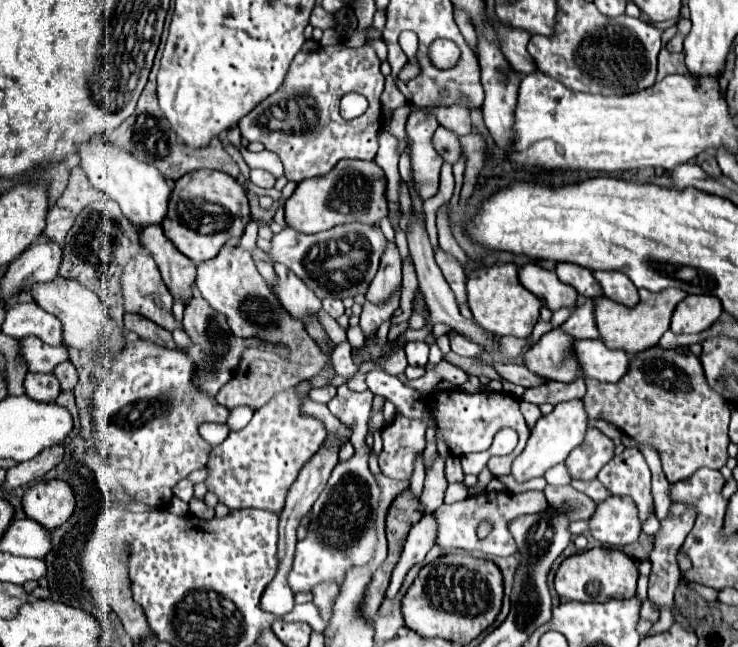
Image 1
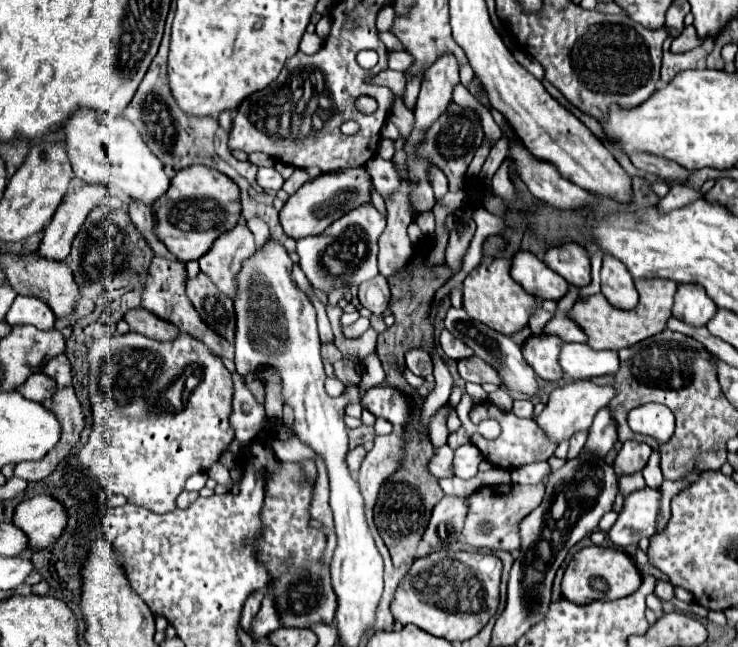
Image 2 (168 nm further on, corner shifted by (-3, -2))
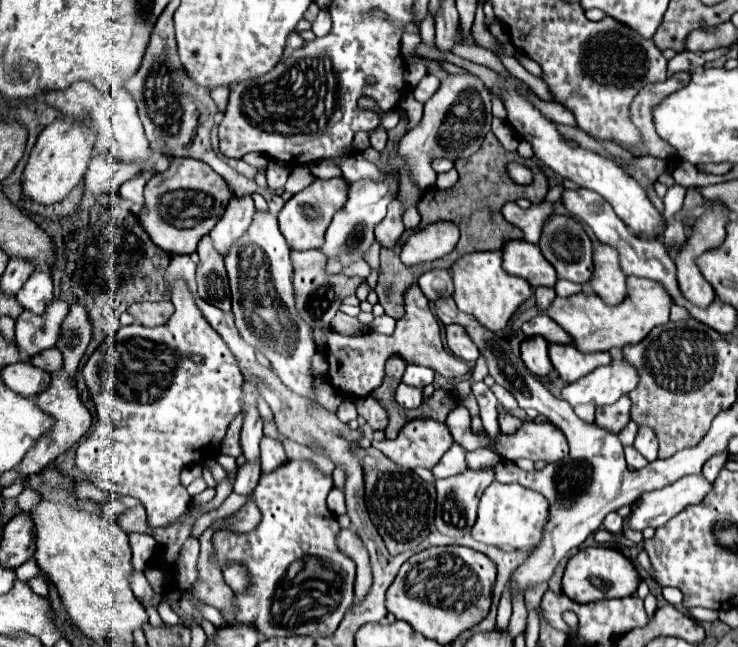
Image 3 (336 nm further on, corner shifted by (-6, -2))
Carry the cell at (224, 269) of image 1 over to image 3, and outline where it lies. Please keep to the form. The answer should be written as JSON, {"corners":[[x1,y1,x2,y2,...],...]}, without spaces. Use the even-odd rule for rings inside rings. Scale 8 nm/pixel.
{"corners":[[250,196,246,198,232,198,224,216,220,218,220,222,214,226,214,230,210,232,212,244,216,246,220,256,226,256,228,250,232,248,232,242,236,242,236,238,242,238,248,232,248,226,252,224,254,218,254,202]]}

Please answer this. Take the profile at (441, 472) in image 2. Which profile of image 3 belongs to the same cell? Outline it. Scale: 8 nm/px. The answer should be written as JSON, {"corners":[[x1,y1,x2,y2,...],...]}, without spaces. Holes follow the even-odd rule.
{"corners":[[420,418,408,422,396,440,372,440,372,446,384,452,390,460,404,468,428,468,432,470,436,462,446,454,448,446,454,444,452,434,444,422,430,418]]}

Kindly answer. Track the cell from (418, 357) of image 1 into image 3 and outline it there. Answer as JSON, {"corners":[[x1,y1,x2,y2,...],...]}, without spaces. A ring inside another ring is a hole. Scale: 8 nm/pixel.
{"corners":[[412,364,406,368,404,378,402,378,402,382,404,382,404,384,410,384,410,386,428,386,432,380,434,380,432,368,412,366]]}

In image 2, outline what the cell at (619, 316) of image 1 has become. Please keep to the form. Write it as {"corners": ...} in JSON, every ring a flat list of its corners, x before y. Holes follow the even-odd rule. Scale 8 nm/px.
{"corners":[[651,278,651,280,637,280,635,282,639,292,639,304,633,310,617,310,613,308,603,294,593,294,577,300,569,312,569,318,581,326,587,334,587,344,593,350,621,350,629,348,657,332,661,332,667,324,667,318,671,316,673,308,673,296,677,292,677,284,673,280,663,278]]}

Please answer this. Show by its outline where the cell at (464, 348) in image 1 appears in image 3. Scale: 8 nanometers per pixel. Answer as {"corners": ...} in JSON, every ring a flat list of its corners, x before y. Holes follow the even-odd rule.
{"corners":[[456,324,446,326,446,344,454,356,458,356,466,362,476,362,480,356,476,344,468,338,468,334,462,326,456,326]]}

